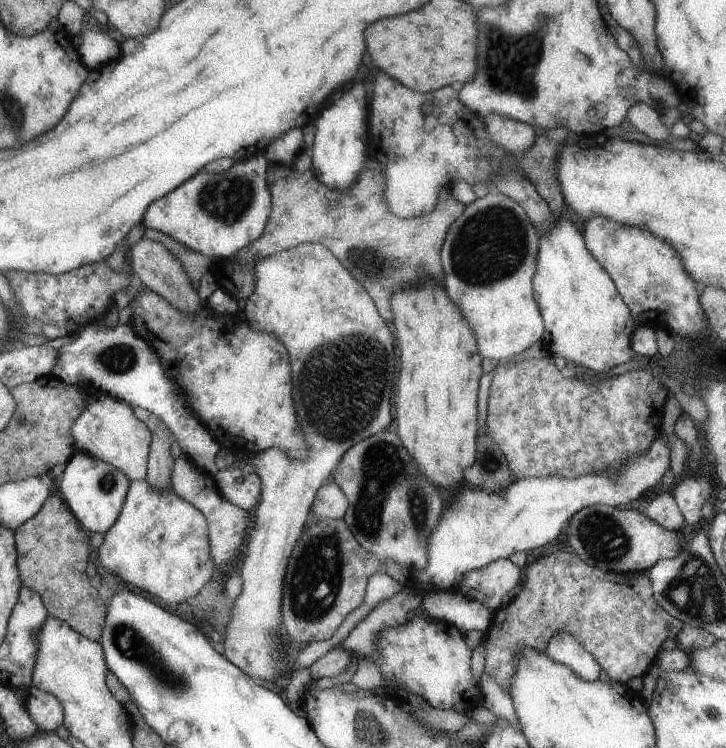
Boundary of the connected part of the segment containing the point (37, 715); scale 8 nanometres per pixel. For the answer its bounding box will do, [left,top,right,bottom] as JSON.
[25,686,64,732]

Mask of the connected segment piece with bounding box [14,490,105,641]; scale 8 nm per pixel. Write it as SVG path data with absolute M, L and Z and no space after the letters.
M54 490L37 514L14 530L16 567L23 586L40 594L48 616L65 621L81 636L97 641L104 628L105 606L87 580L85 568L90 555L89 546L84 529L79 528L75 520L63 498Z

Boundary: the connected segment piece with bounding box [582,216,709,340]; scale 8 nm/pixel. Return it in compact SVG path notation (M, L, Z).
M593 216L592 219L583 223L584 241L589 252L596 257L603 265L608 275L615 282L617 292L628 305L631 320L637 325L645 324L649 328L665 328L669 334L677 334L681 338L703 338L709 340L709 334L705 332L708 324L704 308L701 308L700 296L695 290L695 281L688 272L685 272L684 265L681 264L680 256L677 252L661 238L651 234L649 230L633 228L633 226L621 226L609 218Z

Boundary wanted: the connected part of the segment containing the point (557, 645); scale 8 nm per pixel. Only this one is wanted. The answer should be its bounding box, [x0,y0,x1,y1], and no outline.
[544,632,601,681]

